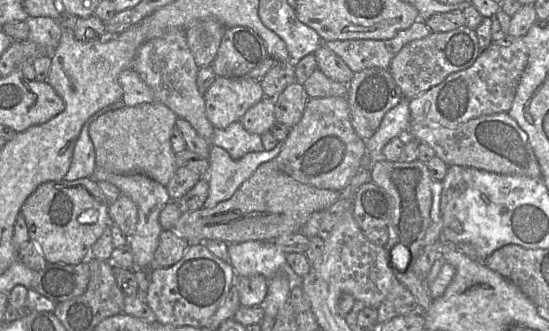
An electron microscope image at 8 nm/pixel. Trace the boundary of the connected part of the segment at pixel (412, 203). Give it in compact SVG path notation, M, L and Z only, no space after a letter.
M380 159L371 167L370 181L384 189L393 201L391 220L387 225L388 241L384 246L388 264L396 279L415 298L417 309L424 313L430 307L433 299L430 296L427 279L417 277L414 272L414 264L423 250L423 240L430 226L431 184L434 180L424 162L390 162Z

